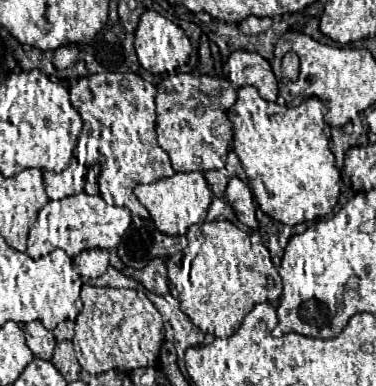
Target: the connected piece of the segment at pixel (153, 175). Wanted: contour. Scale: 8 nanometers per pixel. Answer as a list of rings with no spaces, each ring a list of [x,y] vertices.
[[[105,72],[105,74],[89,74],[89,76],[85,76],[80,78],[76,84],[72,85],[69,88],[70,102],[73,104],[73,108],[81,114],[81,118],[83,118],[83,128],[78,139],[77,146],[74,151],[74,156],[78,160],[79,163],[84,164],[87,167],[91,167],[95,165],[95,162],[99,162],[101,164],[101,174],[99,174],[99,190],[101,190],[101,196],[105,198],[105,196],[113,196],[113,200],[115,200],[115,204],[121,204],[121,206],[125,206],[125,208],[129,208],[135,216],[139,216],[139,218],[147,218],[149,216],[149,212],[147,212],[147,208],[143,206],[143,204],[139,204],[139,200],[135,198],[135,194],[133,194],[133,188],[137,186],[137,184],[147,184],[147,182],[157,182],[157,180],[161,180],[161,178],[169,178],[169,176],[173,176],[175,174],[175,170],[173,170],[173,166],[171,166],[171,162],[169,162],[169,156],[167,156],[167,152],[157,144],[157,134],[155,134],[155,94],[157,94],[157,90],[155,90],[155,86],[151,84],[151,82],[145,82],[141,76],[137,76],[137,74],[119,74],[119,72]]]

